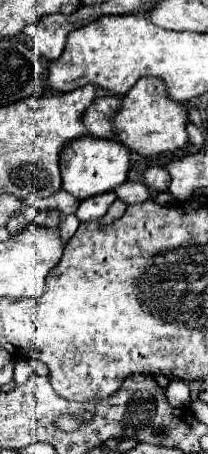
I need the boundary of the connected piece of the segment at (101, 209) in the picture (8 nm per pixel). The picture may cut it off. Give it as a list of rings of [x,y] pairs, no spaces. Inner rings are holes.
[[[114,191],[97,195],[97,197],[89,197],[81,201],[81,205],[75,211],[75,217],[79,221],[97,221],[107,213],[107,209],[116,199]]]

